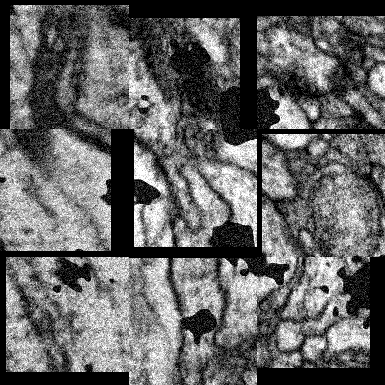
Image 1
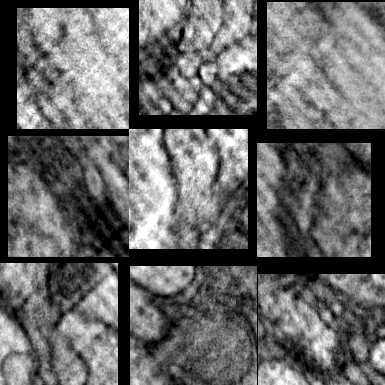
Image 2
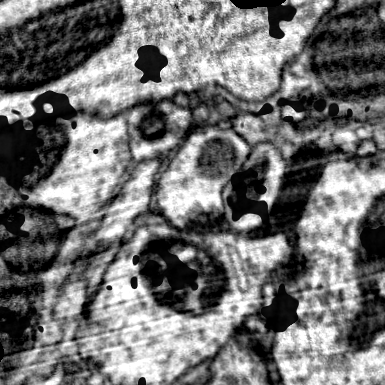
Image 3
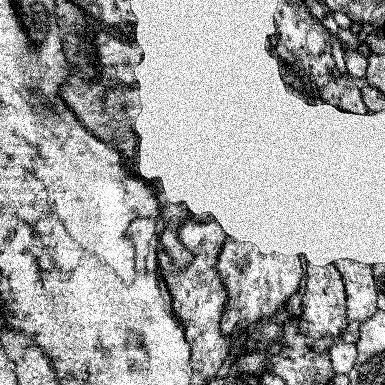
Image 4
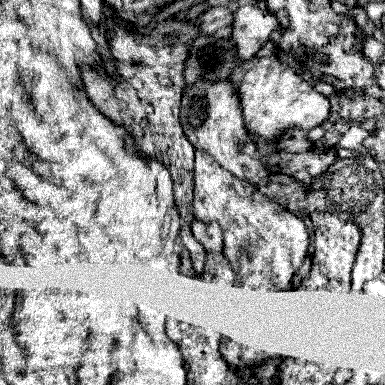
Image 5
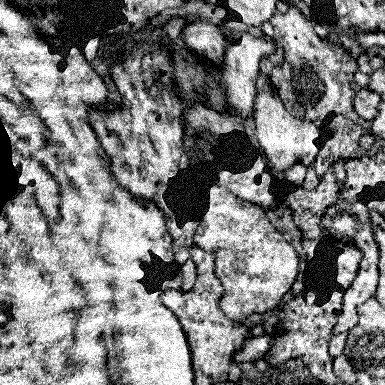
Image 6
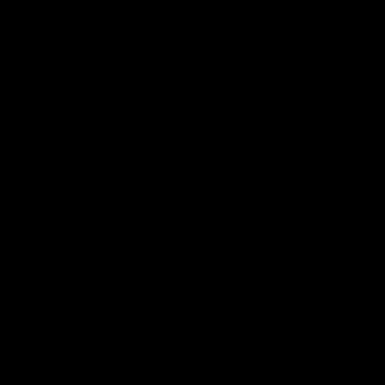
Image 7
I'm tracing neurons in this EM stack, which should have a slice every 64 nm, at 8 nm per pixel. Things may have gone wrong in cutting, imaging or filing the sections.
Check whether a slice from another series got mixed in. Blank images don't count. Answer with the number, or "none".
3

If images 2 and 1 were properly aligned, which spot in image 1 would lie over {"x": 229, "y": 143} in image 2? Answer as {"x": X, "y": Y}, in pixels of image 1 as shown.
{"x": 240, "y": 290}

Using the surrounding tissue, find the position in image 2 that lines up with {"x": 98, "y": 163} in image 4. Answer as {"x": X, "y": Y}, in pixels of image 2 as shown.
{"x": 360, "y": 35}

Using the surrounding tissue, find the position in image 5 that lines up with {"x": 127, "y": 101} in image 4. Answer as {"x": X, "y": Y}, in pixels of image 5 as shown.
{"x": 131, "y": 84}

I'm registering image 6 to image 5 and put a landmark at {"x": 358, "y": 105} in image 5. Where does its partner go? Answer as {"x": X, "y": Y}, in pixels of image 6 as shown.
{"x": 343, "y": 134}

